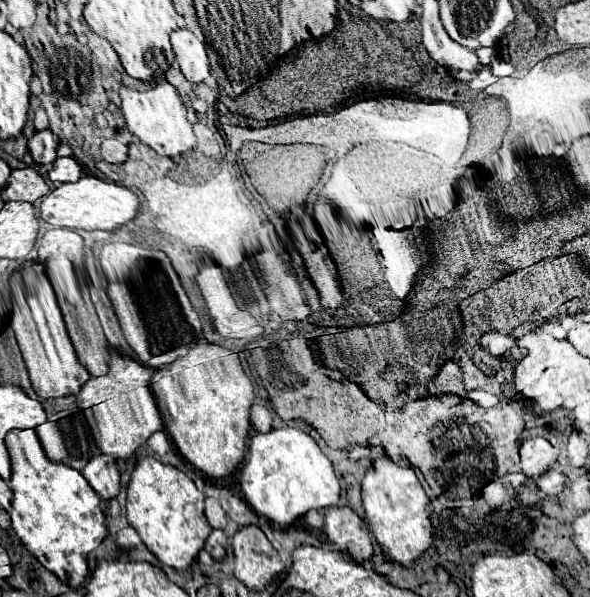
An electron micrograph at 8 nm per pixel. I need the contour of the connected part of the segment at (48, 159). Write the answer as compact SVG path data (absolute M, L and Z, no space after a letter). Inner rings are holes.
M45 129L45 131L35 133L29 139L29 153L35 159L35 163L39 163L39 165L51 165L57 159L55 157L57 145L59 145L57 137L49 129Z

